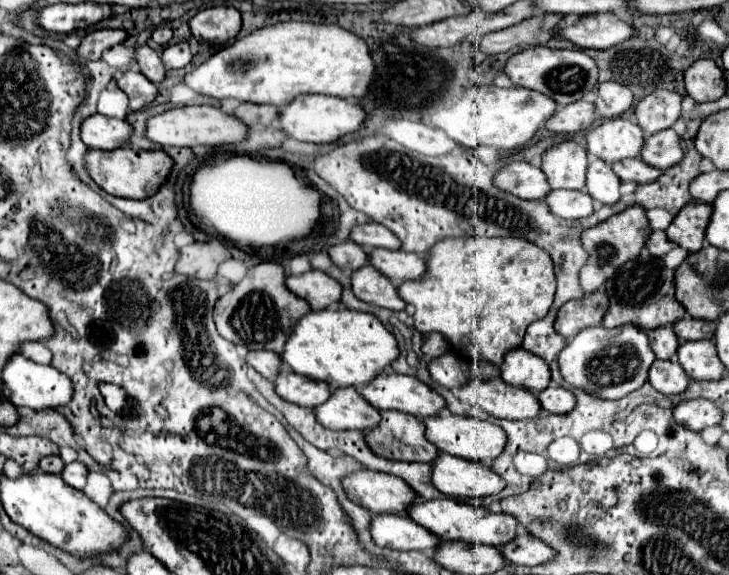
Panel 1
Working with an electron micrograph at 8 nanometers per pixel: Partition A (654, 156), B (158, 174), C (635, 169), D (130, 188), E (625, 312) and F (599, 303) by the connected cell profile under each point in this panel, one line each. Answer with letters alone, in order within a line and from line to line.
A
B D
C
E
F

